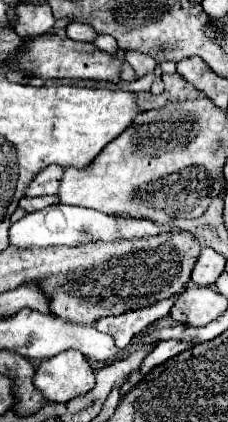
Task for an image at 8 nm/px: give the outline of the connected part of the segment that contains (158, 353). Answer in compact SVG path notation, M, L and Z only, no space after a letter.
M178 339L158 341L158 343L154 345L154 349L148 353L148 357L142 361L142 369L140 369L138 373L134 373L134 377L130 377L130 381L126 381L126 383L120 387L122 397L124 397L130 389L134 389L134 385L136 385L138 381L142 381L142 377L144 377L146 373L150 373L150 369L154 369L156 365L160 365L160 363L164 363L164 361L176 357L178 353L182 353L182 351L186 351L186 349L190 349L194 343L196 343L196 341L178 341Z

